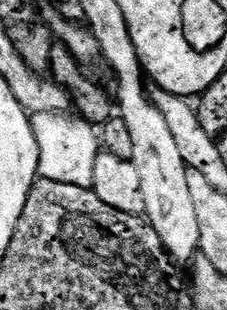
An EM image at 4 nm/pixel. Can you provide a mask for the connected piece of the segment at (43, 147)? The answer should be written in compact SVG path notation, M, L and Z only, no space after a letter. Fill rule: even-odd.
M68 112L38 114L31 117L34 138L38 142L40 159L39 175L46 180L66 182L70 186L91 188L94 182L94 166L101 154L102 145L96 137L97 129L79 115Z

